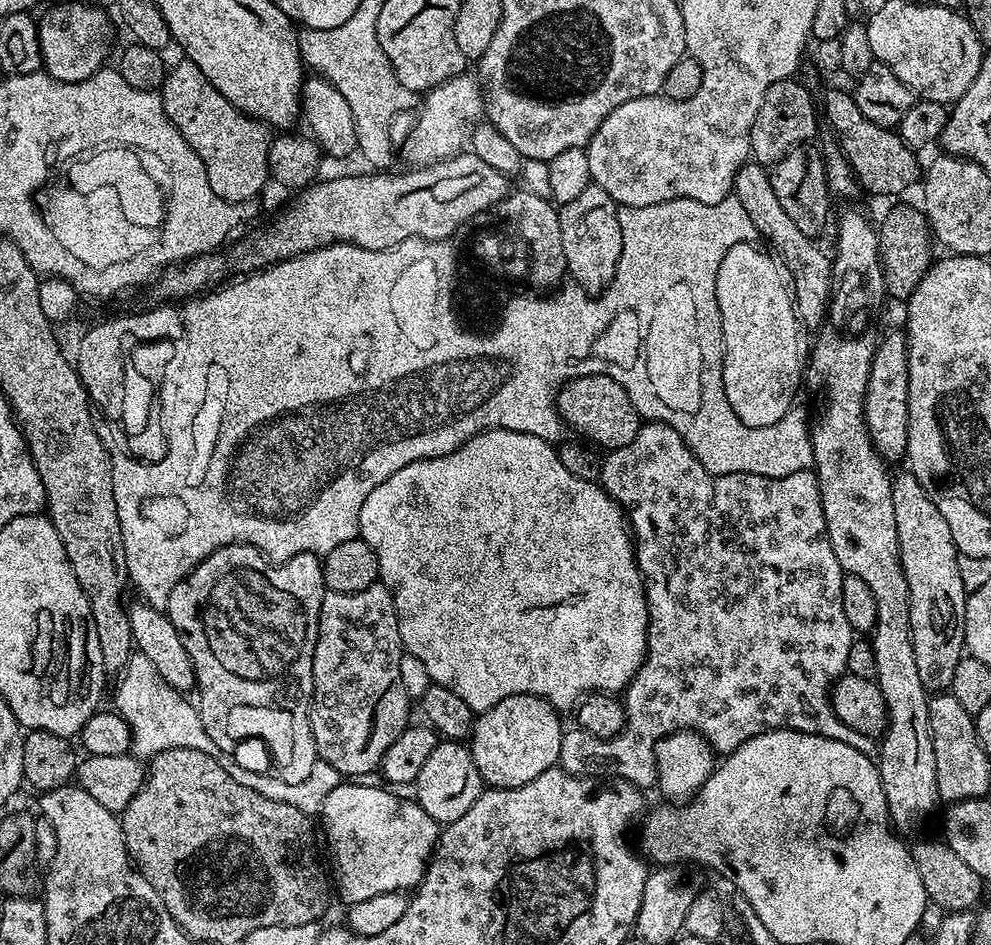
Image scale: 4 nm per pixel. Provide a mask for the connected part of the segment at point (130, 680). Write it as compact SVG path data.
M133 651L124 671L119 673L116 684L115 711L130 726L132 735L131 755L137 758L151 758L162 754L166 750L202 750L215 753L214 742L210 742L210 734L206 734L206 726L202 726L199 707L192 704L181 692L174 690L154 670L150 658L146 654Z

